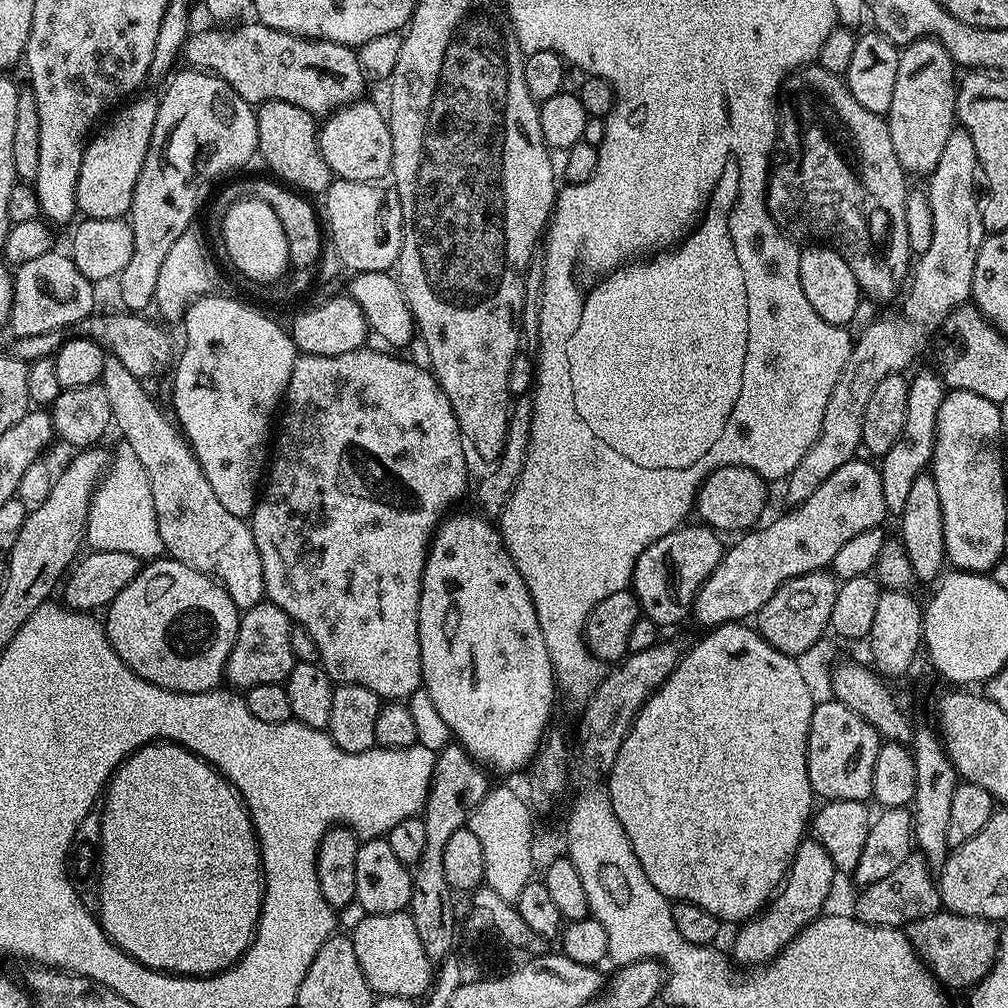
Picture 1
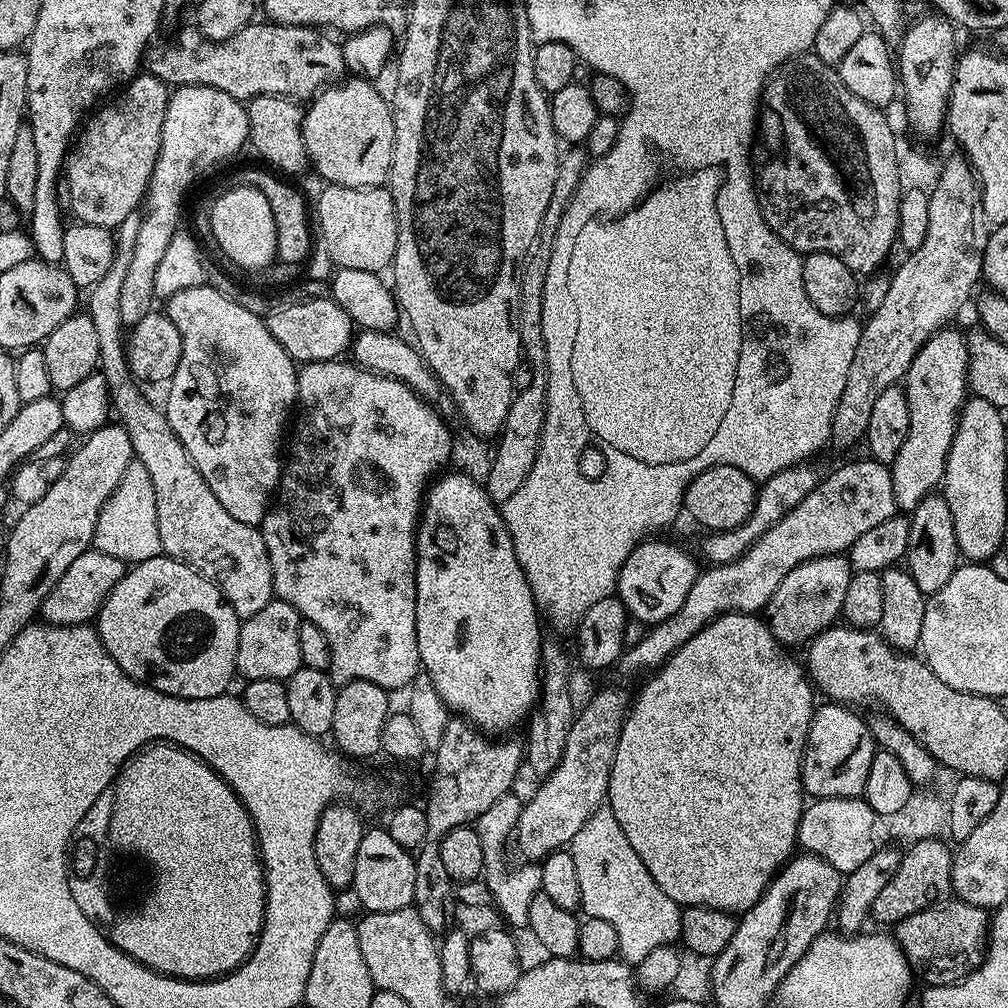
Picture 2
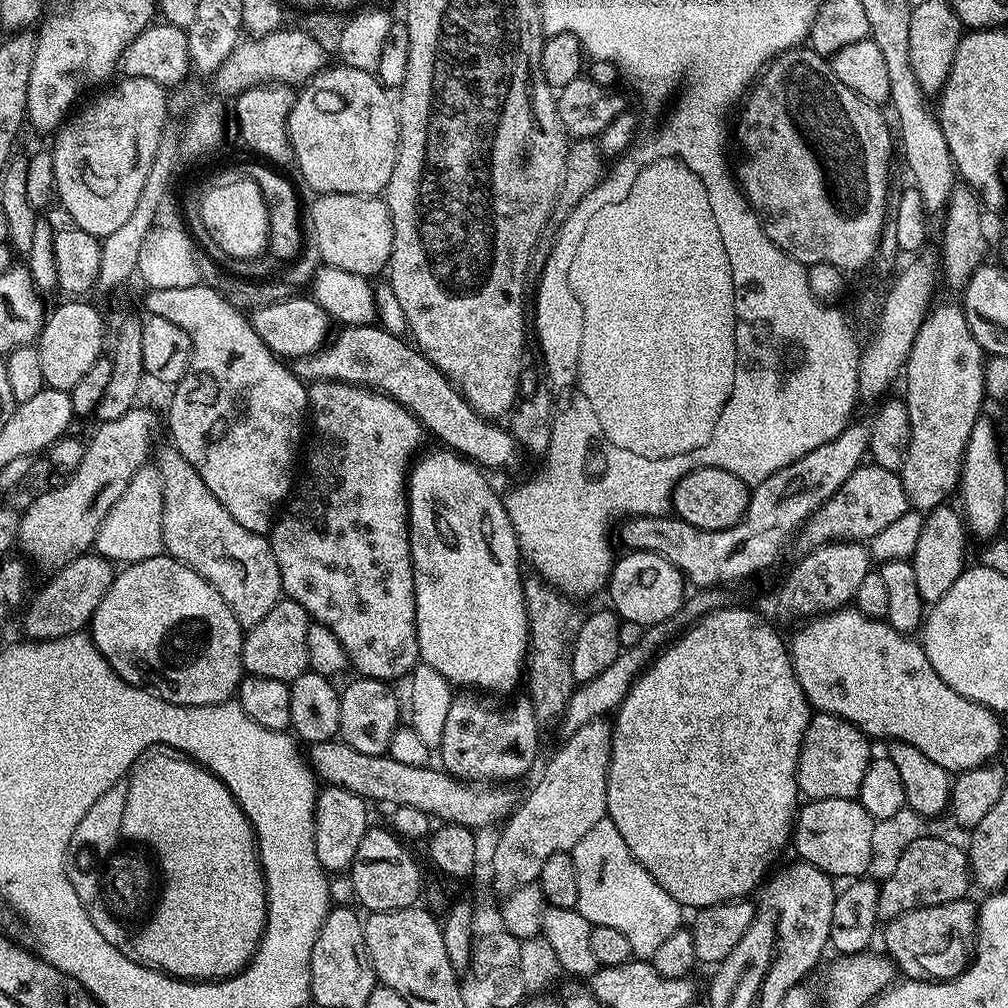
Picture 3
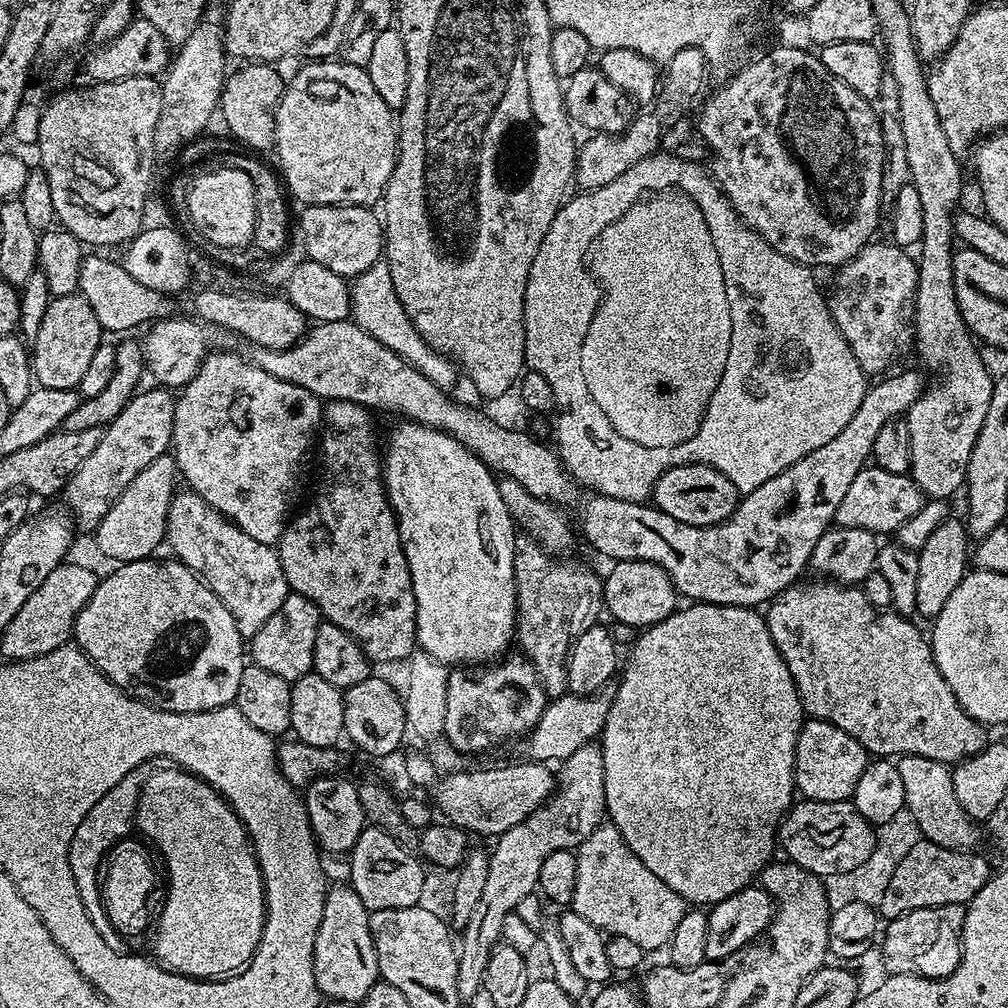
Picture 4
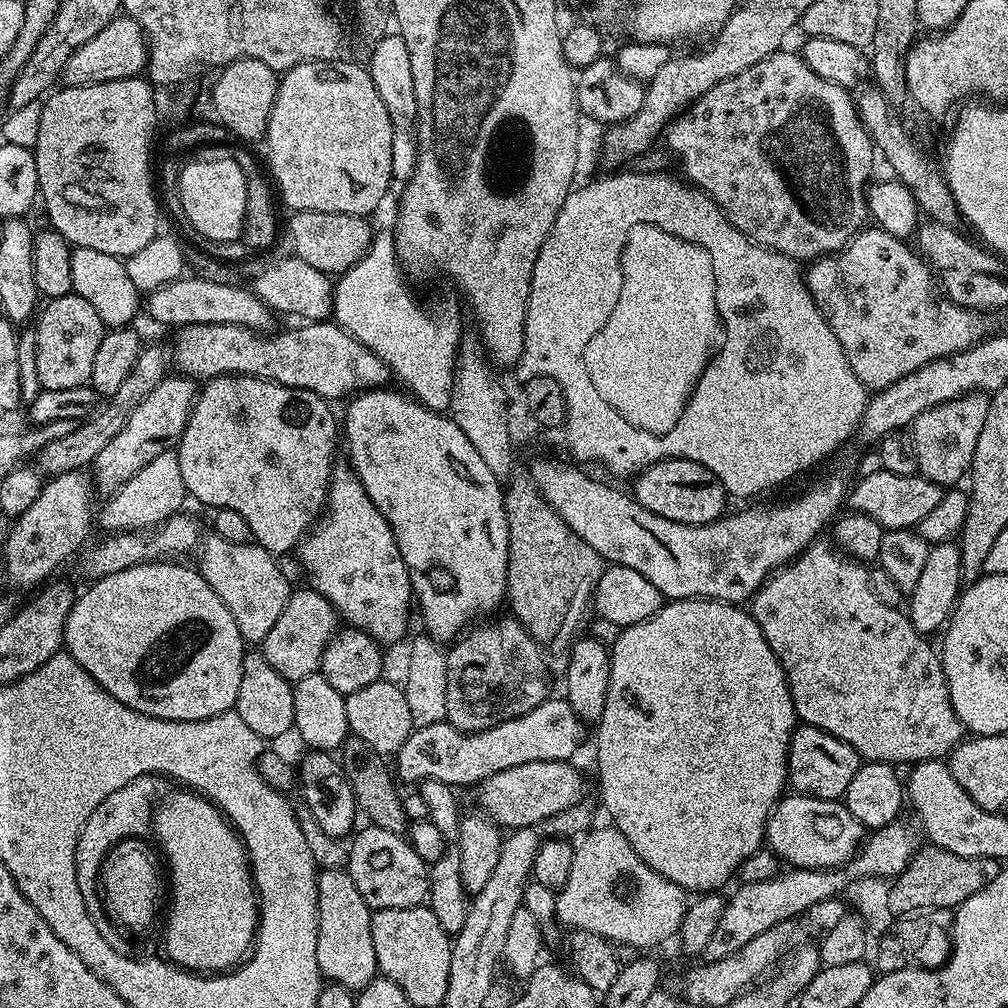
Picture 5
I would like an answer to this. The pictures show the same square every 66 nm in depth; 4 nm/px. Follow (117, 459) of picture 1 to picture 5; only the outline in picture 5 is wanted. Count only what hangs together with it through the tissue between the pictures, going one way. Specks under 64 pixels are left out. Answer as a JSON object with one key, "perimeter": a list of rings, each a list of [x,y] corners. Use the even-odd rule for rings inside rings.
{"perimeter":[[[175,451],[163,452],[154,458],[154,462],[142,466],[142,470],[138,470],[130,482],[123,484],[114,495],[103,501],[104,509],[101,512],[99,509],[98,524],[108,534],[142,532],[155,528],[157,524],[163,524],[165,520],[177,515],[183,509],[180,507],[187,496],[188,491],[182,482],[182,466],[178,466]]]}

